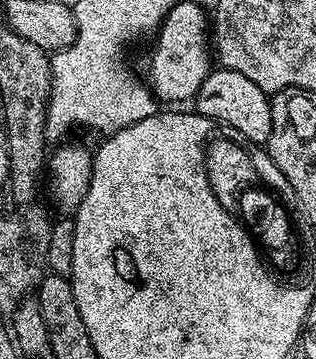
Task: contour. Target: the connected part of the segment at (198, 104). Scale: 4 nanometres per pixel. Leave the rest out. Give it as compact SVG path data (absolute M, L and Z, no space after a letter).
M218 66L206 75L204 82L200 82L200 90L194 95L192 108L198 115L208 118L215 125L223 124L224 127L239 132L243 137L238 136L247 145L262 146L272 134L270 101L271 97L264 90L260 90L256 82L244 78L244 74L236 70Z

